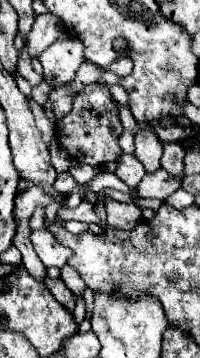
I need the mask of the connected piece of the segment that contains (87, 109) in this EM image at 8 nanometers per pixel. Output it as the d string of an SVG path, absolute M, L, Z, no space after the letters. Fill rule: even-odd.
M98 82L74 94L72 110L56 122L56 138L66 148L68 156L80 164L90 164L90 166L102 166L122 156L122 148L118 144L118 138L122 132L124 132L124 126L118 116L118 104L112 98L110 88Z

